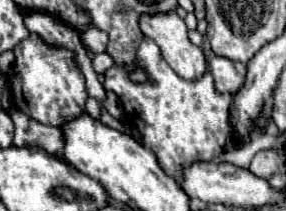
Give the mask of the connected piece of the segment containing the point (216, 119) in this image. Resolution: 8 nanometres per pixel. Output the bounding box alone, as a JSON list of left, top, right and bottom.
[103,37,233,179]

